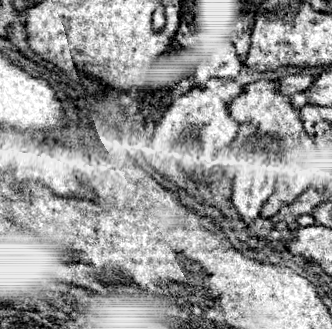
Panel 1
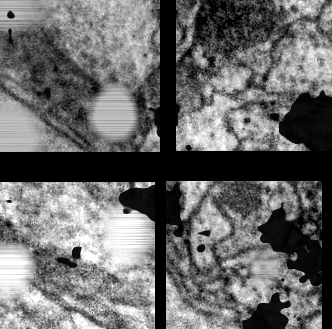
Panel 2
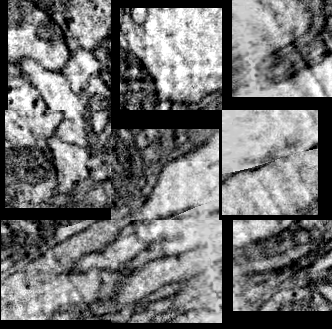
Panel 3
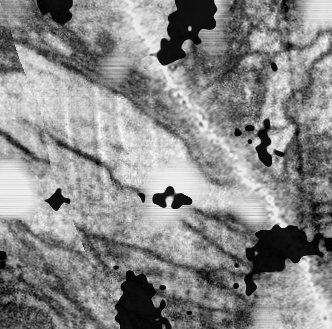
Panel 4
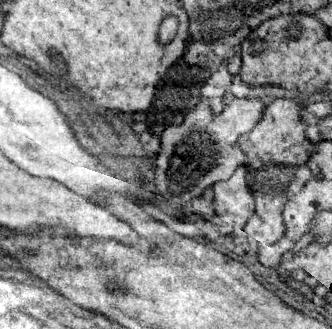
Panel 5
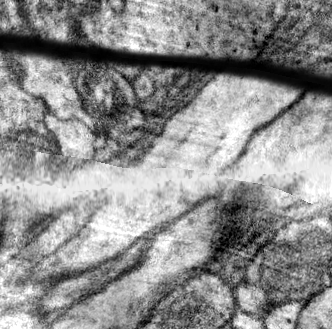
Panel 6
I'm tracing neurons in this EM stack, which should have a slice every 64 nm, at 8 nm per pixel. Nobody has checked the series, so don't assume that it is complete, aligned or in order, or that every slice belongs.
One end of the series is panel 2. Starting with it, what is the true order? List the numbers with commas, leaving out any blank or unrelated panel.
2, 1, 5, 3, 4, 6

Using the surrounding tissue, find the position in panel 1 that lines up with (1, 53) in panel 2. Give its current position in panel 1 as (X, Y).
(19, 101)

